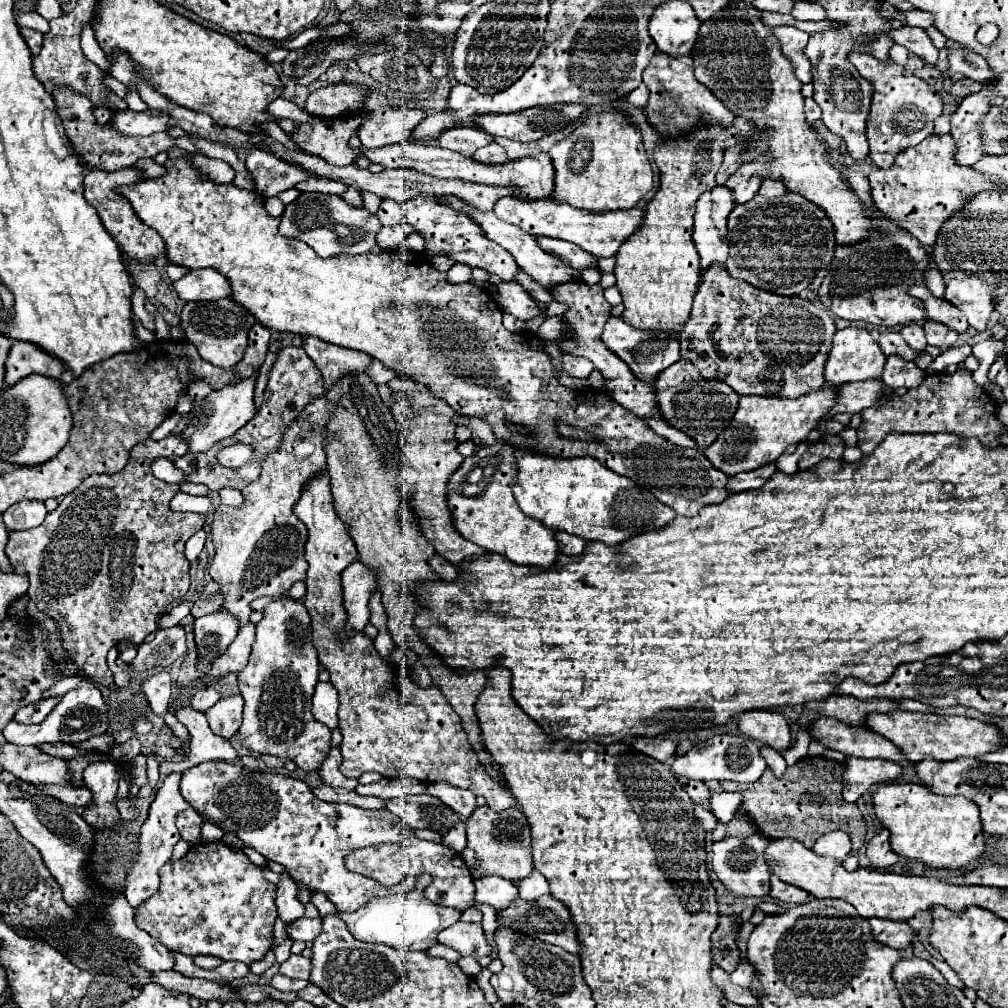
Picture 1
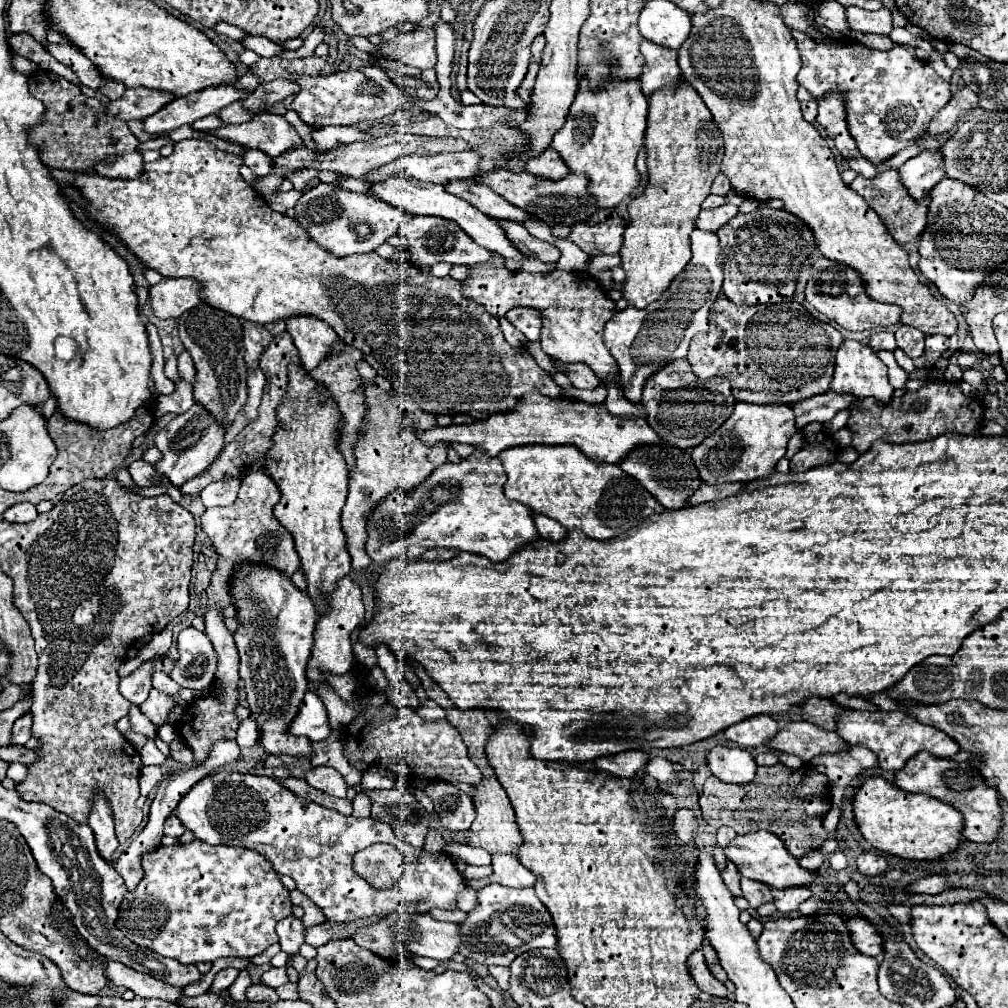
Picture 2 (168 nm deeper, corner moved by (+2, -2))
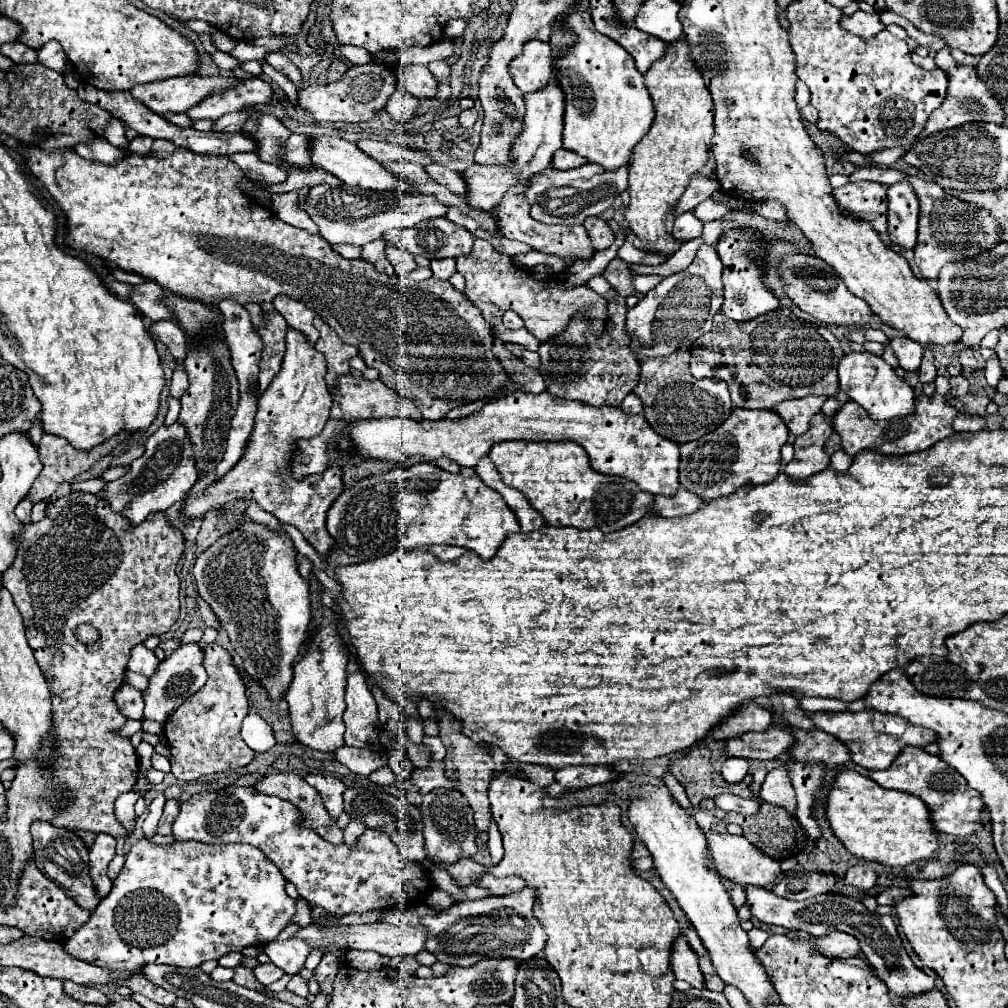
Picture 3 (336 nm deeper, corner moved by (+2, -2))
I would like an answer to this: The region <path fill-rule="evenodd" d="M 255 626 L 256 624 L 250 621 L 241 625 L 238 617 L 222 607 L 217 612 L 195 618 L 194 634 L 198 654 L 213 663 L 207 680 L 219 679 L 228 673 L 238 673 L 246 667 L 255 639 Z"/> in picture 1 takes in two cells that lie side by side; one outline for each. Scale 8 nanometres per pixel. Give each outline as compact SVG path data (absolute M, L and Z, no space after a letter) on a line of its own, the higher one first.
M222 607L217 612L195 618L194 634L198 654L213 663L234 642L240 627L240 619Z
M250 621L241 625L234 642L228 646L226 652L213 660L207 680L219 679L228 673L238 673L246 667L255 639L255 626L256 624Z

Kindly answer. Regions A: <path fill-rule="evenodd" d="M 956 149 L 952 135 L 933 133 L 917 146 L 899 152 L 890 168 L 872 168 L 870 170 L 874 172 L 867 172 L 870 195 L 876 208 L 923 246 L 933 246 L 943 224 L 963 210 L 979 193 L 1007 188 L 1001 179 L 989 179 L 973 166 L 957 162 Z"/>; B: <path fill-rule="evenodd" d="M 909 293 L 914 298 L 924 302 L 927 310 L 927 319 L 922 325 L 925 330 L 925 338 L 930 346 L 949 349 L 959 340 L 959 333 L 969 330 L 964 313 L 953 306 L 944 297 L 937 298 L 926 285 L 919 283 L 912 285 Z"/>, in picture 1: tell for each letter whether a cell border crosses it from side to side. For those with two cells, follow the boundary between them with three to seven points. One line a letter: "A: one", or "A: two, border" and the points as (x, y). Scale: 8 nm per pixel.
A: one
B: two, border (927, 319), (940, 321), (958, 333)

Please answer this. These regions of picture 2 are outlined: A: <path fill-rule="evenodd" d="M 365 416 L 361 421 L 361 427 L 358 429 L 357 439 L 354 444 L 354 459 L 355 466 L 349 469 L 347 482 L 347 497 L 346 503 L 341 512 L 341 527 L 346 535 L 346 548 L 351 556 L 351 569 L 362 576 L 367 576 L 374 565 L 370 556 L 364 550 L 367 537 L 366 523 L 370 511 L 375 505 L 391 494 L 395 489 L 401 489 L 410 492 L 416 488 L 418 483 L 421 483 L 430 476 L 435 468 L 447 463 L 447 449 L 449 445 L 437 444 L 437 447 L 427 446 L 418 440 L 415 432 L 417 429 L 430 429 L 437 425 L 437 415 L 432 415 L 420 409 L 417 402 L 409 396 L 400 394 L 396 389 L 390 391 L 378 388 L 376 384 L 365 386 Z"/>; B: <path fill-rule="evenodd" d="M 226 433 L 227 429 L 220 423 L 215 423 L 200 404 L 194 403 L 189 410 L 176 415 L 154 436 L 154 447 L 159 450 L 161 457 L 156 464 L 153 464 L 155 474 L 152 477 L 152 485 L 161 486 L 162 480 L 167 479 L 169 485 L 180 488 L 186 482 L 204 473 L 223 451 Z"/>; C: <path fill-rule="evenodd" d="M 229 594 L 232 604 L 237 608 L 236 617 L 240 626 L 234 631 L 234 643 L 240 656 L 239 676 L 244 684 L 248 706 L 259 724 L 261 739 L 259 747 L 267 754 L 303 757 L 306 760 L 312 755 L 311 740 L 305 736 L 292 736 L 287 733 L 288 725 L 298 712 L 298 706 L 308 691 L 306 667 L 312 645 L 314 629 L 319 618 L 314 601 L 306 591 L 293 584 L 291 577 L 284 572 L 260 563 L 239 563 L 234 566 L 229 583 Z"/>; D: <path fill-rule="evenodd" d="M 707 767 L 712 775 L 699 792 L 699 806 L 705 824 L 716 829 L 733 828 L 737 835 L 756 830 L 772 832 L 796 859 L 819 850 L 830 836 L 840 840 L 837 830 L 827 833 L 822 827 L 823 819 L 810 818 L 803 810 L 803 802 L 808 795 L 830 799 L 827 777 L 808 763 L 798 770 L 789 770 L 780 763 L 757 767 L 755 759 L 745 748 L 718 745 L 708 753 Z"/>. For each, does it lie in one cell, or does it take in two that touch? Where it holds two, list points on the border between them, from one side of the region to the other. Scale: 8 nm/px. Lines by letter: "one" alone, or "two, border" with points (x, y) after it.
A: one
B: one
C: one
D: two, border (757, 767), (753, 778), (745, 783), (730, 783), (712, 775)

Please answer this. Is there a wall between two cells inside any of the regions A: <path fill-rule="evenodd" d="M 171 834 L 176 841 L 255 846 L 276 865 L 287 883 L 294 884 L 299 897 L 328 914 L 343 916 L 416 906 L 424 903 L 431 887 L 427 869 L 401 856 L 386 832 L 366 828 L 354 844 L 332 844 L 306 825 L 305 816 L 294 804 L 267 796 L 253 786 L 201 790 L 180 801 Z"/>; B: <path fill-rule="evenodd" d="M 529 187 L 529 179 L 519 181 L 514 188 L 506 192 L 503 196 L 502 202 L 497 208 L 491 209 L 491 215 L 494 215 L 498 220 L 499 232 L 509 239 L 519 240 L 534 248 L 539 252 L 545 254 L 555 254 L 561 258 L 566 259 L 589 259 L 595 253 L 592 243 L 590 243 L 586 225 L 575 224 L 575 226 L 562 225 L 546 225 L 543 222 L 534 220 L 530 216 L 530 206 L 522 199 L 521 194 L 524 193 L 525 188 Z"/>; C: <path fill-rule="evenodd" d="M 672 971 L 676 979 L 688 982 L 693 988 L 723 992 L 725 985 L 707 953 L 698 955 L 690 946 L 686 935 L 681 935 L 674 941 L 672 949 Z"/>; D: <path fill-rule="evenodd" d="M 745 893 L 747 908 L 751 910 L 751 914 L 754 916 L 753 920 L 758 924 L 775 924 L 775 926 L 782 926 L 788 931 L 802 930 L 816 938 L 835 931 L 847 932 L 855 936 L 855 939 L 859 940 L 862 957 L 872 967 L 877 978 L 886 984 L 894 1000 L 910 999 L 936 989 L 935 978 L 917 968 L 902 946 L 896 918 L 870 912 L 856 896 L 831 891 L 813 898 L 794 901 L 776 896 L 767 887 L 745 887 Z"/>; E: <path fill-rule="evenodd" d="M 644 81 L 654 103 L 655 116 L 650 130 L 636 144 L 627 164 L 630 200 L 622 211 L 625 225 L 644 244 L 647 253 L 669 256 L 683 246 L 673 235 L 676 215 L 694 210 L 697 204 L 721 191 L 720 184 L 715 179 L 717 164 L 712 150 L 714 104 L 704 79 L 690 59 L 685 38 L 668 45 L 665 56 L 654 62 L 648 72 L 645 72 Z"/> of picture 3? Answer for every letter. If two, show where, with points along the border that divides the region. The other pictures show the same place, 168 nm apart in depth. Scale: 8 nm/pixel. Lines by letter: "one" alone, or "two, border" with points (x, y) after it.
A: one
B: one
C: two, border (699, 955), (698, 964), (705, 986)
D: one
E: two, border (714, 179), (695, 175), (689, 181), (677, 201), (675, 207), (677, 214)

